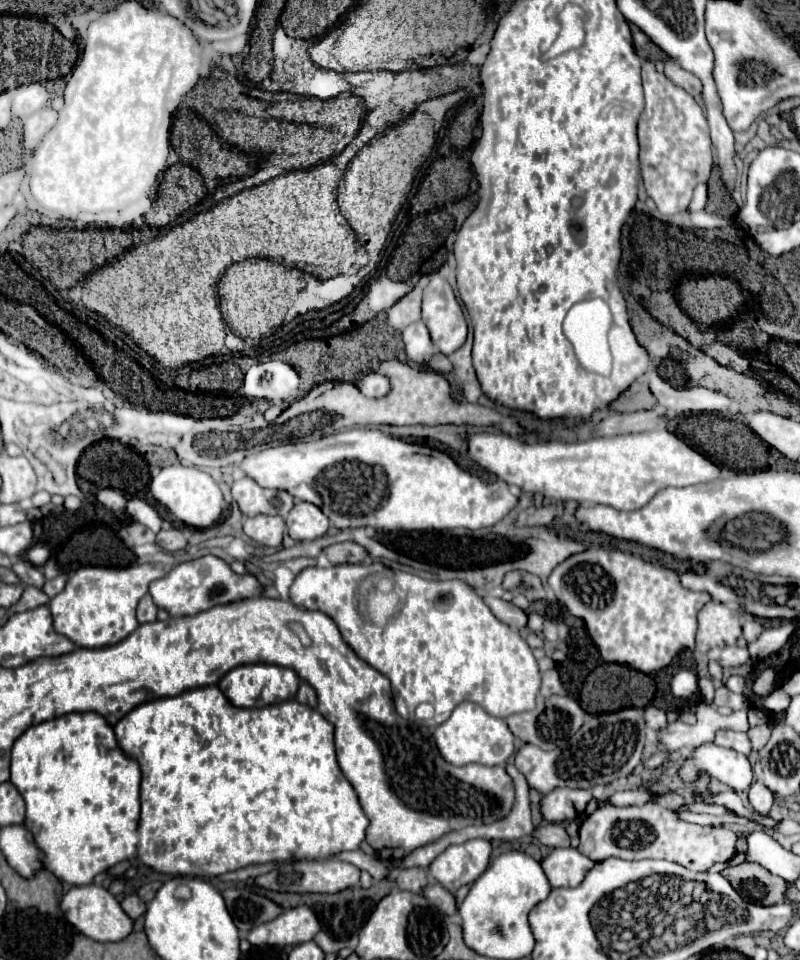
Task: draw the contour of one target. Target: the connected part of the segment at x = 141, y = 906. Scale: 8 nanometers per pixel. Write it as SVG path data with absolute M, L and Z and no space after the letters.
M126 894L126 896L122 898L120 906L122 906L122 910L124 910L130 918L134 918L134 920L146 912L146 904L144 904L136 894Z

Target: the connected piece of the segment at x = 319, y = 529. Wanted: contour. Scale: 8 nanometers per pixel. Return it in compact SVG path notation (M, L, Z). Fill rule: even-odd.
M296 502L290 514L286 516L288 534L294 540L314 540L328 532L330 520L318 506L310 502Z

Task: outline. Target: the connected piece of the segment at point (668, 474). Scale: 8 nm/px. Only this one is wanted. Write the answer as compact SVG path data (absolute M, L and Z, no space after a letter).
M668 430L592 438L578 444L560 440L526 444L504 434L484 432L468 436L468 454L504 482L526 492L540 492L546 500L576 500L580 504L604 504L616 510L638 510L668 486L708 484L722 476L718 464Z

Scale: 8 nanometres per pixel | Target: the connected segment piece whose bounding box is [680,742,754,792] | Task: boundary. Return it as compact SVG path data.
M704 744L694 750L694 754L684 762L680 776L684 780L696 780L700 772L708 772L712 778L728 784L736 792L744 792L752 786L752 768L744 754L716 744Z

